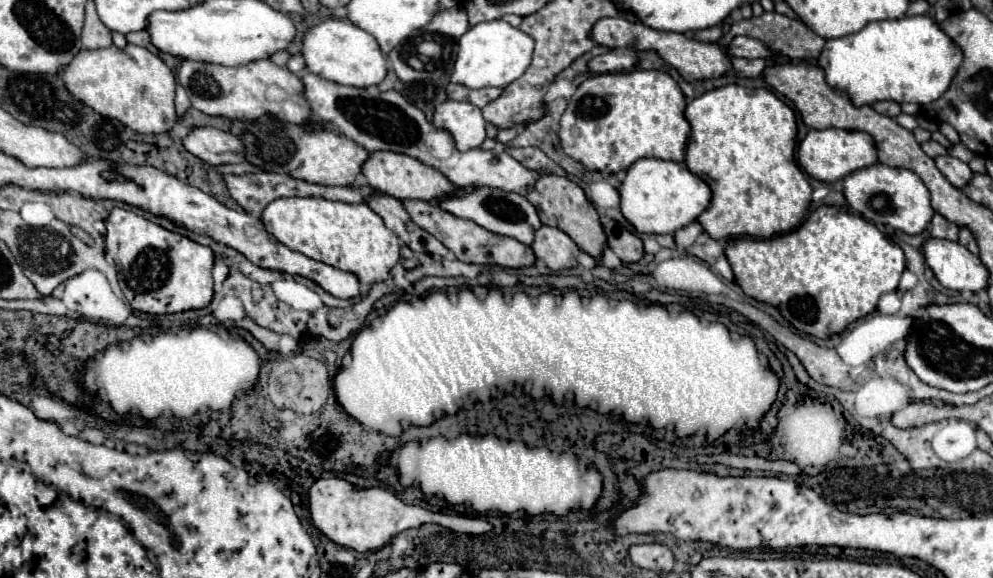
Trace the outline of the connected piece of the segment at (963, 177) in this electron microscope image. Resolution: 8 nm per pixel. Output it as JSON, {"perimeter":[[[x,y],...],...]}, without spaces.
{"perimeter":[[[939,156],[935,158],[937,168],[941,170],[941,174],[959,190],[963,190],[971,180],[973,180],[973,172],[969,168],[969,164],[961,162],[959,158],[951,158],[951,156]]]}

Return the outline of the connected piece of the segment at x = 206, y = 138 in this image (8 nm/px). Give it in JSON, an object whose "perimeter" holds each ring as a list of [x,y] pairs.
{"perimeter":[[[211,126],[191,130],[183,138],[183,144],[193,156],[199,156],[203,162],[207,162],[211,166],[245,162],[243,142],[233,134],[221,132]]]}

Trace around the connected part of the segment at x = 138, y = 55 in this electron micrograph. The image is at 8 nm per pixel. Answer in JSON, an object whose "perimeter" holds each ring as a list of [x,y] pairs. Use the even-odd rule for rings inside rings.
{"perimeter":[[[127,44],[125,48],[83,50],[61,74],[67,90],[101,116],[115,118],[139,134],[163,134],[177,122],[175,76],[171,68],[147,48]]]}

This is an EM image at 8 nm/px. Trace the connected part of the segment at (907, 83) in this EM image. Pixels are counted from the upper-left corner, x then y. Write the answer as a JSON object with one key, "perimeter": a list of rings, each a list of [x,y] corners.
{"perimeter":[[[929,16],[869,22],[863,30],[827,40],[819,66],[833,90],[845,92],[853,106],[871,106],[879,100],[929,104],[937,100],[961,64],[959,48]]]}

